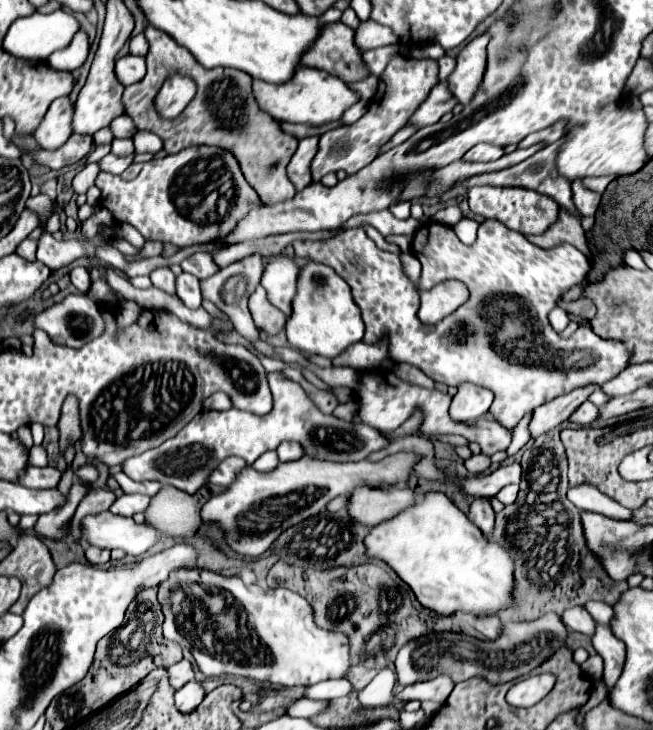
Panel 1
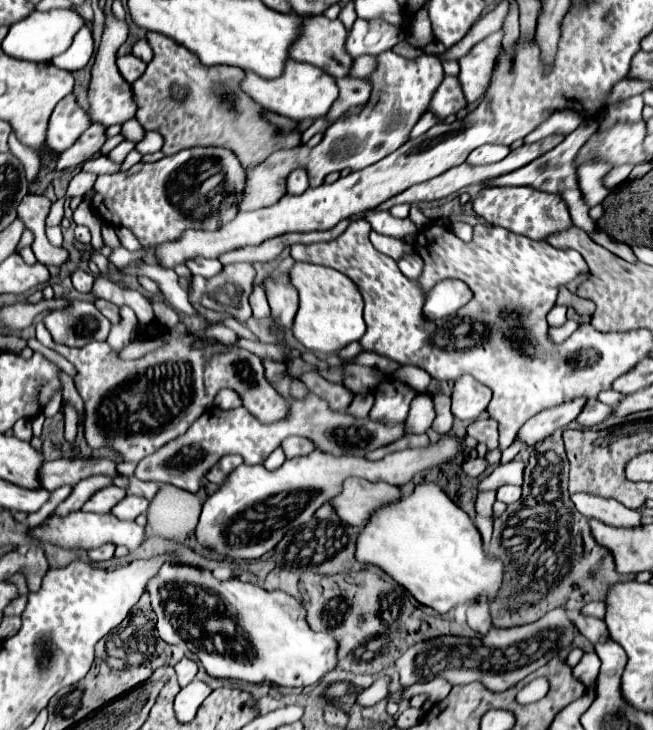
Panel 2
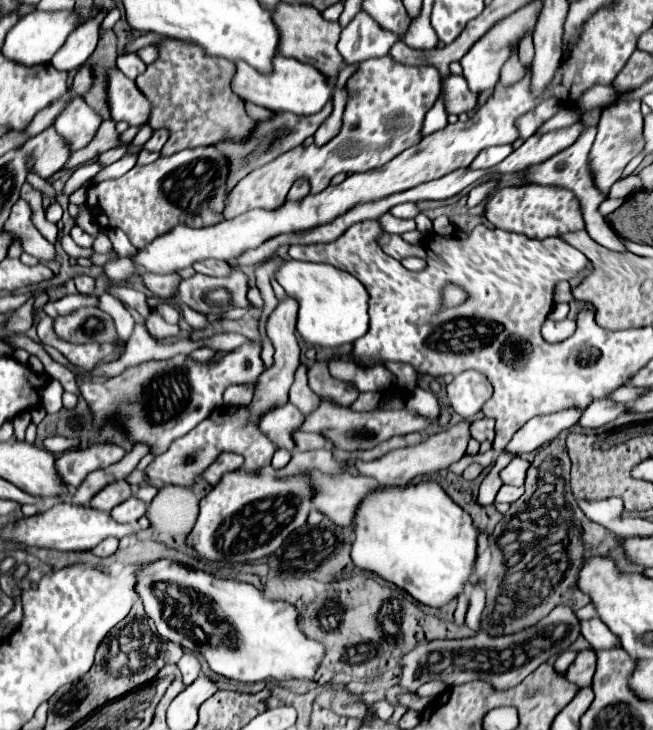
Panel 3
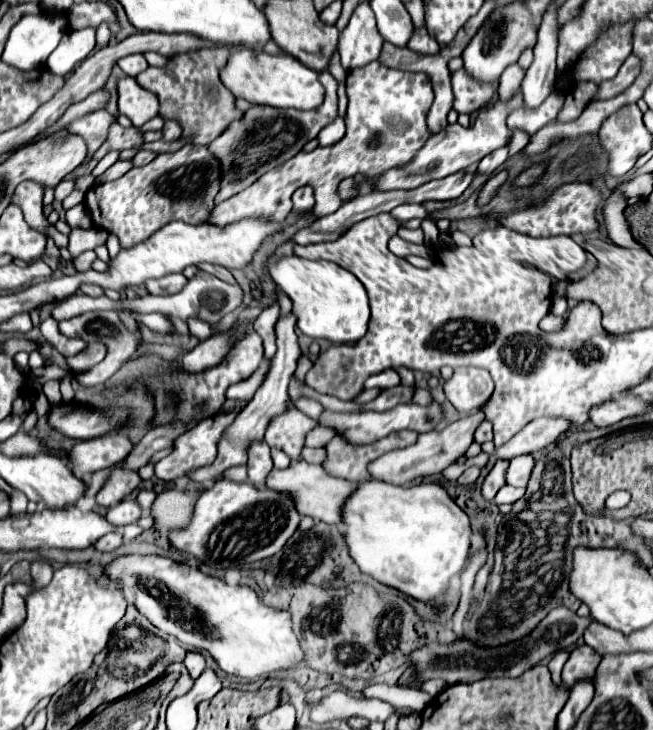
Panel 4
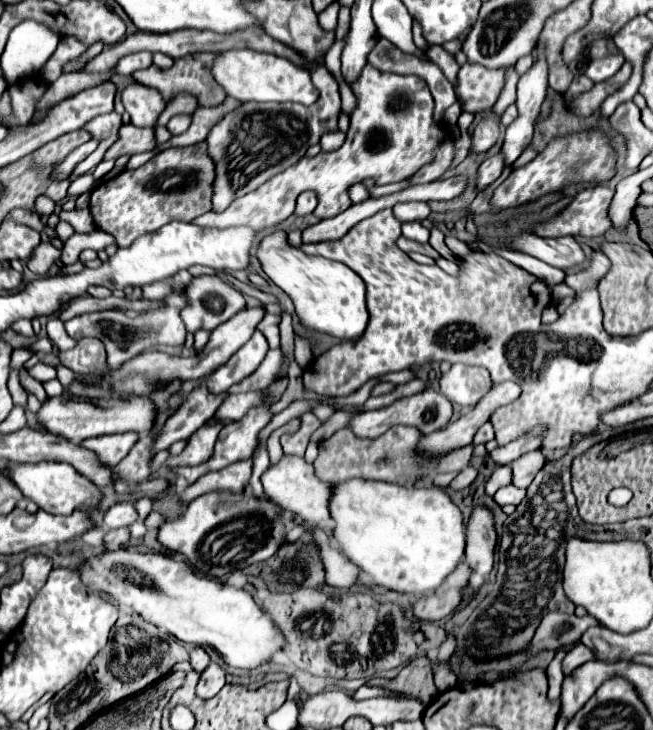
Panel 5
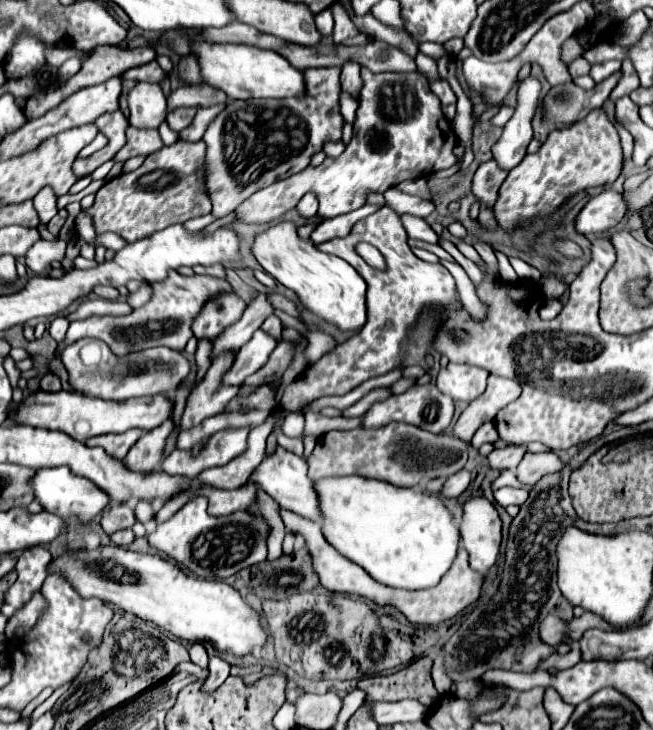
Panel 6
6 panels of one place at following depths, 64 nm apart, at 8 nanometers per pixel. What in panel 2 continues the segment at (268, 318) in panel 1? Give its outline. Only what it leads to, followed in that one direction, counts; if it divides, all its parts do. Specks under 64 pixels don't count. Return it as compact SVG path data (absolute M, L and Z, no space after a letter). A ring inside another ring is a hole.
M260 284L254 286L252 294L250 294L250 306L252 306L252 312L256 318L264 318L264 316L270 316L270 306L268 306L268 300L266 300L266 294L264 294L264 288Z

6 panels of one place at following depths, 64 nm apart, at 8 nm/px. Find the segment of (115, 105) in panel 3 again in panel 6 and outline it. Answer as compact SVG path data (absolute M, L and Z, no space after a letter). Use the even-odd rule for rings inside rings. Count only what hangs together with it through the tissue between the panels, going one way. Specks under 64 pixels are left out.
M140 82L128 94L130 126L158 128L166 118L166 96L158 84Z

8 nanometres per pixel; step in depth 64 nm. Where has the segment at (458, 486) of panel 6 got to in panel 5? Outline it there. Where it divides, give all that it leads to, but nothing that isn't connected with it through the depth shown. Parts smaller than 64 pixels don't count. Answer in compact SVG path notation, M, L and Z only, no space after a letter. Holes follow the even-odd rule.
M466 466L464 470L460 470L458 474L456 474L456 478L450 482L450 488L452 490L464 490L466 486L470 486L474 480L476 480L476 470L474 468L470 468L470 466Z

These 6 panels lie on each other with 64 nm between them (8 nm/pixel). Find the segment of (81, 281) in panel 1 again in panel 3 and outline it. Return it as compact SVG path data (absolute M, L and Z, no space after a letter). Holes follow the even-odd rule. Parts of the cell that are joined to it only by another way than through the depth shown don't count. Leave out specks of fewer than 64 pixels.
M78 276L78 278L74 278L74 284L76 284L76 288L78 288L80 294L94 294L96 282L90 276Z

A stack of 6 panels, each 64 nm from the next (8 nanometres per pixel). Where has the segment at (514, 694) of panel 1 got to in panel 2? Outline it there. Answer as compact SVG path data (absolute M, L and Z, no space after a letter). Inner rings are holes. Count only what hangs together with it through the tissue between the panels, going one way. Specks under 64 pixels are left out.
M536 678L532 680L528 686L524 686L520 692L518 692L518 700L520 704L530 704L530 702L536 702L540 700L542 696L546 696L548 692L548 680L542 680L542 678Z

